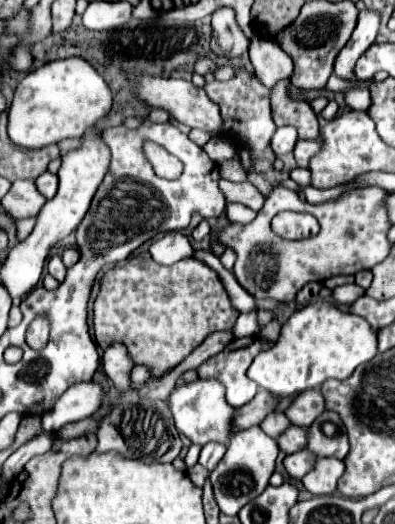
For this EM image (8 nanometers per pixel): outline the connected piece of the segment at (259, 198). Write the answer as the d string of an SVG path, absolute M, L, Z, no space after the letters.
M220 180L220 190L226 198L226 202L240 202L252 210L260 210L264 204L264 196L250 184L250 182L228 182L228 180Z

